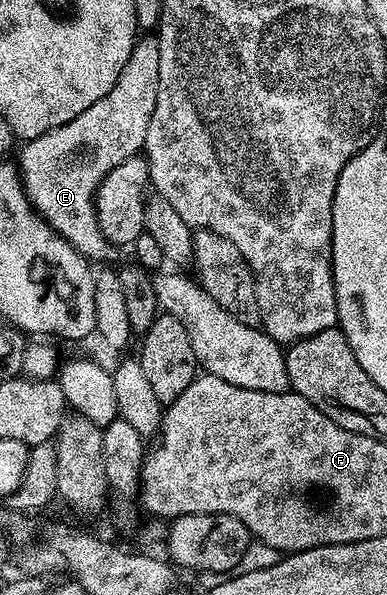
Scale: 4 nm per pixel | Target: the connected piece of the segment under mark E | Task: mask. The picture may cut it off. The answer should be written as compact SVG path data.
M141 37L132 47L122 76L114 80L114 88L102 100L90 104L82 116L21 145L24 147L18 157L20 181L24 183L32 209L50 224L55 234L63 236L82 257L93 263L104 262L114 253L112 243L102 236L96 219L96 189L118 164L143 151L150 116L154 116L158 100L159 63L159 37Z

